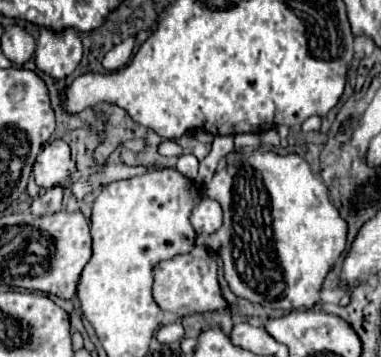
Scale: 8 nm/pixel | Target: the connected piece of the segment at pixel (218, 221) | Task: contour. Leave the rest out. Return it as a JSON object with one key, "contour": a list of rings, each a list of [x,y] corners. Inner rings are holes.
{"contour":[[[205,199],[191,213],[191,225],[197,235],[213,237],[223,225],[223,211],[215,199]]]}

